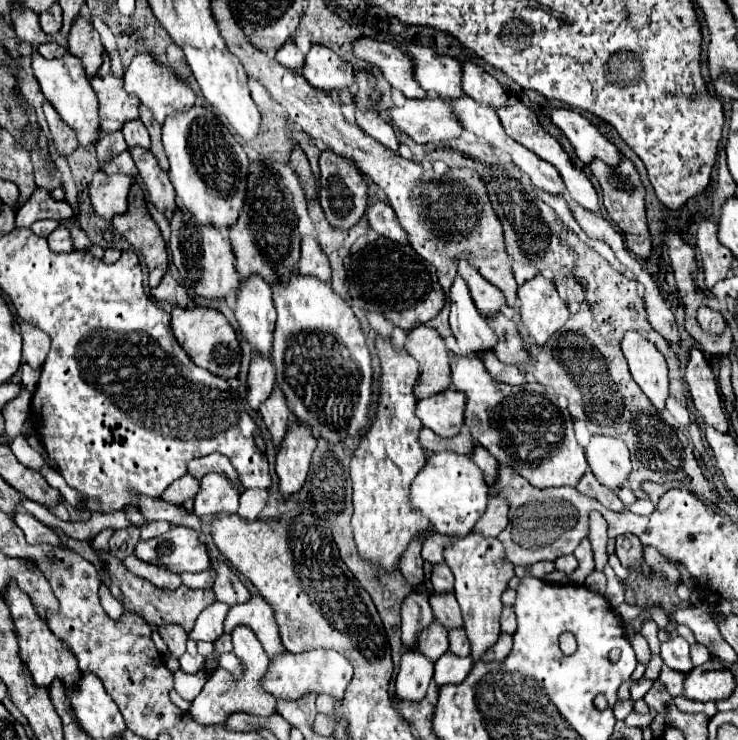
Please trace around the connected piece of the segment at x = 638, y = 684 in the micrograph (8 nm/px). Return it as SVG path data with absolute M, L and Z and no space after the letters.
M637 679L637 681L633 681L633 685L631 685L631 699L633 701L637 701L637 699L643 699L643 695L651 689L651 685L653 685L653 681L649 681L649 679Z

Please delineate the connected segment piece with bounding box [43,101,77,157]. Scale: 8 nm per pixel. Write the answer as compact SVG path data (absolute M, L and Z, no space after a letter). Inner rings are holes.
M47 101L43 103L43 111L45 111L45 117L47 117L47 125L49 125L49 131L51 131L53 145L57 149L57 153L61 157L69 157L77 149L75 133L57 117L57 113L53 111L53 107Z

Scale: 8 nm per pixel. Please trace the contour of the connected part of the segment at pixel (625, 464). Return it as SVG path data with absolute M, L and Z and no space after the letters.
M595 435L585 447L585 453L593 475L609 489L619 489L631 473L629 451L619 439Z

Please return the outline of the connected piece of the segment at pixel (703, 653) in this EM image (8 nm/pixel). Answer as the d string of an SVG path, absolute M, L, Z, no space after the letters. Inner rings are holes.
M693 645L691 647L691 663L693 663L693 667L697 667L697 665L703 665L705 661L709 661L711 659L711 655L707 653L707 649L703 647L703 645Z

